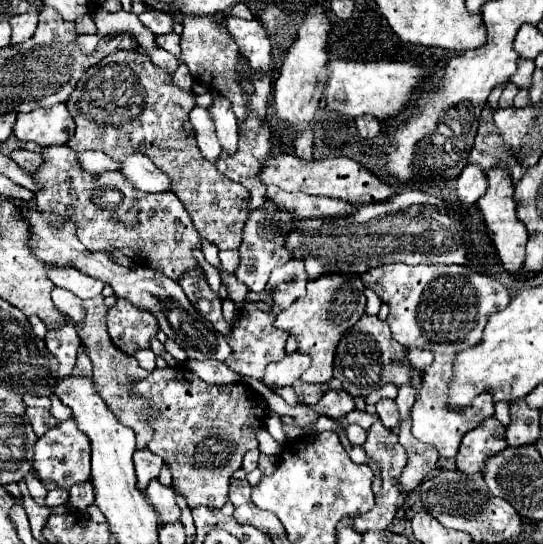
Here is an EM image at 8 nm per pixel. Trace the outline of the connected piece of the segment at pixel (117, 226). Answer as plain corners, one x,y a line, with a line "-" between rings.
52,145
42,149
42,165
36,173
32,173
32,179
36,185
42,185
36,191
36,207
40,213
48,211
58,215
62,221
72,221
76,225
76,235
82,241
82,245
88,251
104,251
108,247
122,251
126,257
130,257
138,267
150,267
154,271
162,271
170,279
180,279
184,271
196,269
204,275
198,261
194,259
194,249
202,249
200,233
196,231
190,213
180,203
176,195
170,191
160,193
144,193
134,189
118,171
106,171
100,175
92,175
82,169
80,161
76,159
76,153
70,151
68,145

